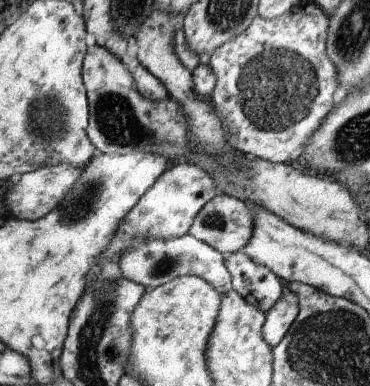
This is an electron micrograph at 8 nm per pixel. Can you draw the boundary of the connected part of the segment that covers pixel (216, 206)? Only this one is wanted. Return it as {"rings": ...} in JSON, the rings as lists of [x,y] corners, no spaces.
{"rings":[[[218,192],[196,214],[188,234],[200,241],[204,241],[204,243],[208,243],[208,245],[211,245],[214,249],[226,255],[230,252],[243,251],[244,246],[251,239],[254,227],[255,214],[251,212],[251,209],[244,201]]]}

